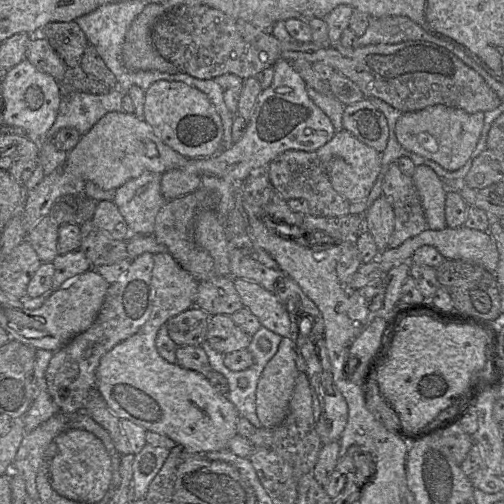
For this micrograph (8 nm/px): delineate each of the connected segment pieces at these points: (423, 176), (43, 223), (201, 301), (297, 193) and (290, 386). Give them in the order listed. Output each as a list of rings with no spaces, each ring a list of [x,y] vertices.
[[[420,165],[415,167],[412,180],[424,210],[428,229],[445,229],[446,192],[441,178],[430,167]]]
[[[48,215],[42,217],[26,237],[41,262],[52,262],[58,255],[58,226]]]
[[[215,276],[207,281],[200,281],[195,296],[195,306],[208,315],[231,315],[243,307],[230,276]]]
[[[286,150],[266,168],[270,183],[284,199],[301,198],[308,202],[309,214],[323,217],[342,217],[349,214],[350,202],[332,187],[316,152]]]
[[[283,337],[257,384],[256,413],[264,428],[274,428],[285,420],[298,374],[292,342]]]

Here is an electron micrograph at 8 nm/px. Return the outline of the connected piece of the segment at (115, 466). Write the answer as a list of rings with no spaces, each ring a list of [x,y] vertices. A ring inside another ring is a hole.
[[[76,411],[72,413],[65,413],[66,415],[66,430],[68,429],[82,429],[93,433],[97,436],[104,444],[110,458],[112,467],[112,480],[111,489],[114,493],[118,489],[121,483],[120,475],[120,455],[115,448],[112,438],[109,432],[96,422],[88,413],[85,411]]]

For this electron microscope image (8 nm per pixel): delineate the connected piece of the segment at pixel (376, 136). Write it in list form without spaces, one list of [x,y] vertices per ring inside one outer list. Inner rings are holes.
[[[368,98],[344,107],[343,128],[359,141],[382,153],[388,142],[386,117]]]

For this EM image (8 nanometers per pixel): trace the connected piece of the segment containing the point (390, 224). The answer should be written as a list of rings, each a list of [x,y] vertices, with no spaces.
[[[383,195],[366,211],[365,227],[374,238],[379,253],[388,248],[394,230],[394,209],[391,202]]]

